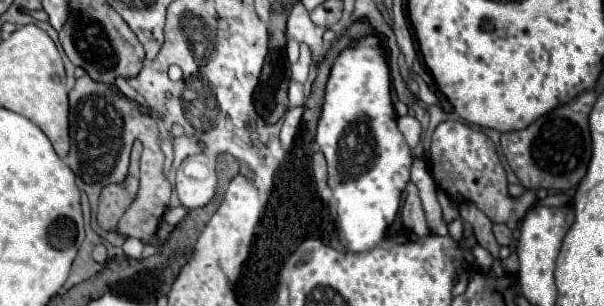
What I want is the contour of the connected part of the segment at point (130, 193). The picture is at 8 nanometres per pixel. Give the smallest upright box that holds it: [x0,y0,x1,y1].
[98,141,142,229]

